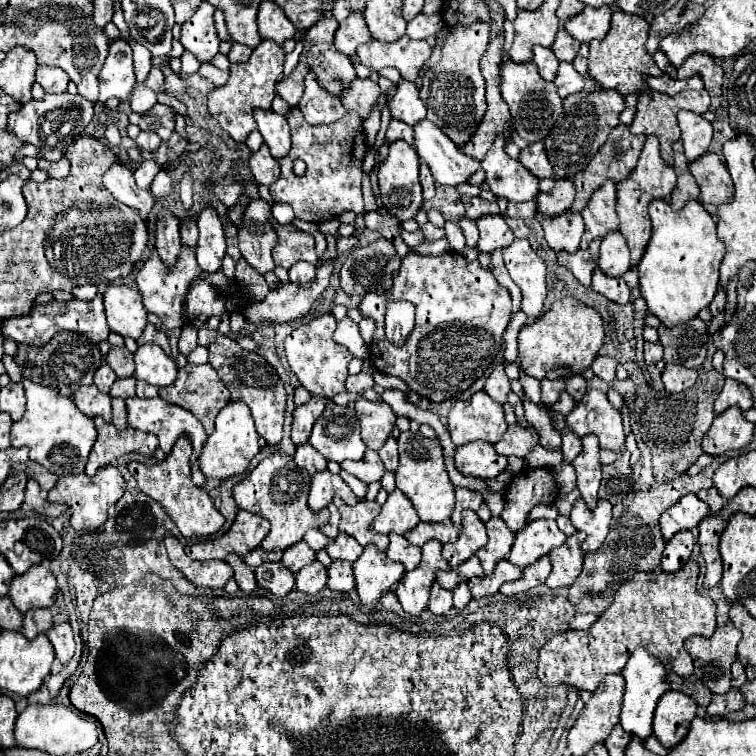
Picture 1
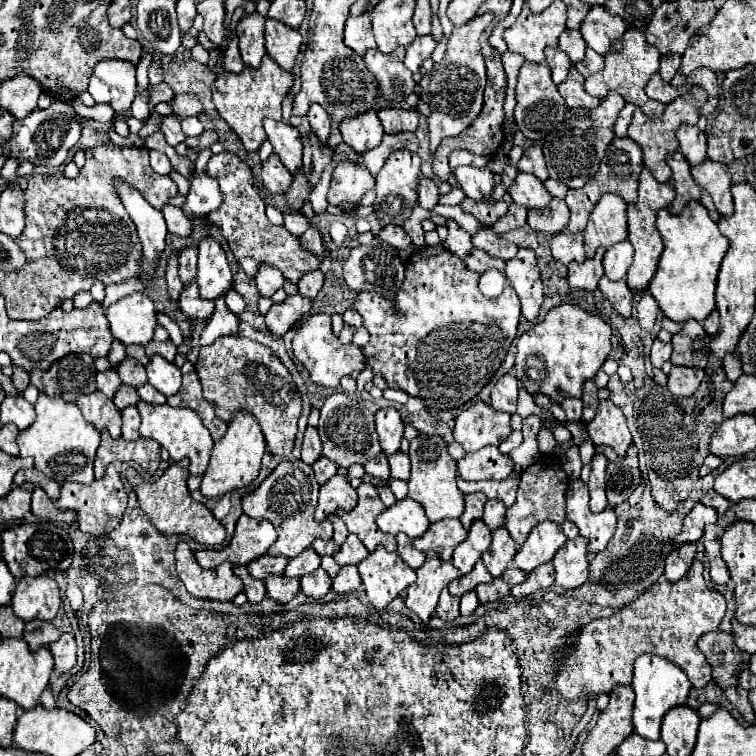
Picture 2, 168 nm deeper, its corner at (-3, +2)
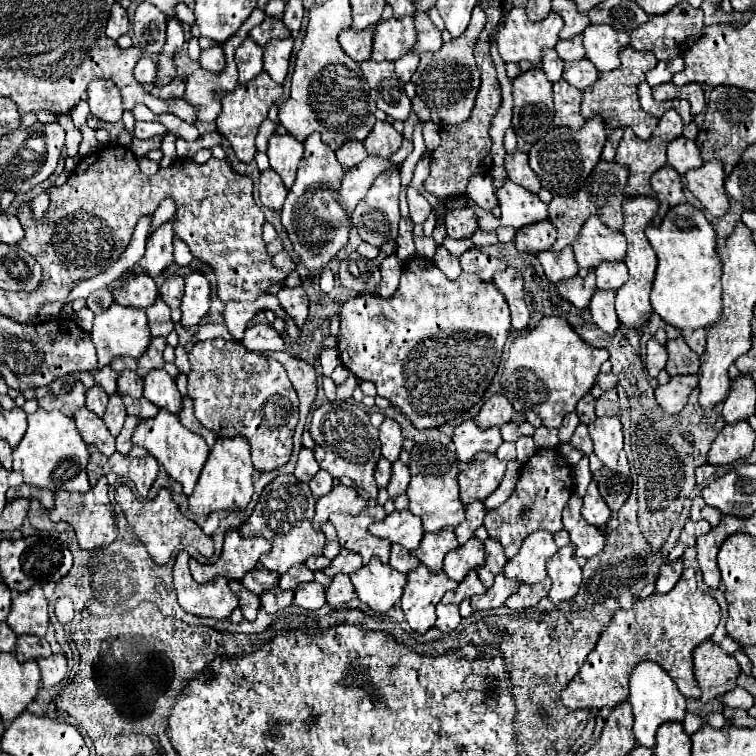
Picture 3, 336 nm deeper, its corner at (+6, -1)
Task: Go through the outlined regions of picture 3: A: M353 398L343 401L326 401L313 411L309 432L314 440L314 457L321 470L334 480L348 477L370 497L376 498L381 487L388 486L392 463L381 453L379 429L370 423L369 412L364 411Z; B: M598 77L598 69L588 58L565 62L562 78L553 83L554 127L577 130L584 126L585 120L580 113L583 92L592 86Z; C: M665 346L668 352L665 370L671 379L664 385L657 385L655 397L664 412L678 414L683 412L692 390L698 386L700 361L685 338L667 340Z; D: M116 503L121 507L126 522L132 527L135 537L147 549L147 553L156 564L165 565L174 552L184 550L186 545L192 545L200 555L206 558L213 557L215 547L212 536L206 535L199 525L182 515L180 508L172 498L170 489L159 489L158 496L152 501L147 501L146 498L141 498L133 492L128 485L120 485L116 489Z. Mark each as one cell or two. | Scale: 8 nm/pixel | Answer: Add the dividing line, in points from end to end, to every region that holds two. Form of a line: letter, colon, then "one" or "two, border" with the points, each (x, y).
A: two, border (383, 456), (375, 464), (373, 472), (378, 488)
B: two, border (560, 78), (572, 85), (583, 91)
C: two, border (698, 374), (684, 374), (671, 377)
D: one

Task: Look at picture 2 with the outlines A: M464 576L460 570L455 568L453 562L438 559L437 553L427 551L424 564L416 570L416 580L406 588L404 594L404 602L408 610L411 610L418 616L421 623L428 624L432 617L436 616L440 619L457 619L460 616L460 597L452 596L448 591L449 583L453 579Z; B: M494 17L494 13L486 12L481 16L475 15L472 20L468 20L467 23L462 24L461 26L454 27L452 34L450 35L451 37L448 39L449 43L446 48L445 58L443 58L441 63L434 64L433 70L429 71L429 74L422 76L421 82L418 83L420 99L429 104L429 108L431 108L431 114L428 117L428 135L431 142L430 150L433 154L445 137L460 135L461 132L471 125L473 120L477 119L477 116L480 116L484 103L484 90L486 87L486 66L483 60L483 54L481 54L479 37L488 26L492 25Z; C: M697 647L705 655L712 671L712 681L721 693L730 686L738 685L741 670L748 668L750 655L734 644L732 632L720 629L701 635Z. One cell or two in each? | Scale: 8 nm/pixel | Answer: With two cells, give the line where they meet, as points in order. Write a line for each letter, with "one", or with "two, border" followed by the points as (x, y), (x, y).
A: two, border (447, 589), (445, 588), (438, 596), (433, 612), (435, 615)
B: one
C: one

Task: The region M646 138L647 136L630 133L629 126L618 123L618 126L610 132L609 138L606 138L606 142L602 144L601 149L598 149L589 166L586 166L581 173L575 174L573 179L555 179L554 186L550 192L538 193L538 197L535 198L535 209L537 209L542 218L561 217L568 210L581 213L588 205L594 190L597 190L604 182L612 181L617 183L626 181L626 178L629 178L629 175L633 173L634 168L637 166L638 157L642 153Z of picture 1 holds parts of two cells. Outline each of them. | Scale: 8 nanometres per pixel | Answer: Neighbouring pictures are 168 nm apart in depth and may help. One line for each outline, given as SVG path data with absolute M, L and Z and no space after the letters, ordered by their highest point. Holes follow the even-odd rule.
M618 123L618 126L610 132L609 138L606 138L606 142L602 144L601 149L598 149L589 166L586 166L585 170L582 170L581 173L574 175L575 197L574 203L571 206L571 212L581 213L582 210L585 210L594 190L597 190L604 182L612 181L617 183L626 181L626 178L629 178L629 175L633 173L634 168L637 166L638 157L642 153L646 138L647 136L630 133L629 126Z
M555 179L552 190L538 193L535 209L541 217L555 218L571 210L574 203L575 189L573 179Z

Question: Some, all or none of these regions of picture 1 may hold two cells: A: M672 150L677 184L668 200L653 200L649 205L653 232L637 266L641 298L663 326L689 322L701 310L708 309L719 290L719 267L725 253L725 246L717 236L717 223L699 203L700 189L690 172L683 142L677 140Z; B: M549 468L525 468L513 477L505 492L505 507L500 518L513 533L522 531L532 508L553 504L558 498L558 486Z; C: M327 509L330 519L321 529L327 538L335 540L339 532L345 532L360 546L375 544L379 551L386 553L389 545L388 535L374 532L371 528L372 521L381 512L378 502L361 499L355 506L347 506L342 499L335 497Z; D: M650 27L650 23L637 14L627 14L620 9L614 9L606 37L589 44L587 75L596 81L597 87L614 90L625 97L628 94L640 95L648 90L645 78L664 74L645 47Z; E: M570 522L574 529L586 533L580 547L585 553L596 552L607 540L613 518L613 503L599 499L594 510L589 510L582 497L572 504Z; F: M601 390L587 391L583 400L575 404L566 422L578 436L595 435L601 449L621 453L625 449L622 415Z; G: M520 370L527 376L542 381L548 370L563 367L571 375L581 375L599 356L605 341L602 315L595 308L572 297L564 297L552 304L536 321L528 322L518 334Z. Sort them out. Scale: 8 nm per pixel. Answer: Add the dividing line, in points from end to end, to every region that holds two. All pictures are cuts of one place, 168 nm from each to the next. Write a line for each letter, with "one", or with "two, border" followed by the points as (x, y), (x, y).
A: two, border (668, 200), (669, 205), (674, 209), (679, 209), (693, 199), (698, 201)
B: one
C: two, border (333, 502), (339, 511), (339, 531)
D: one
E: one
F: one
G: one

